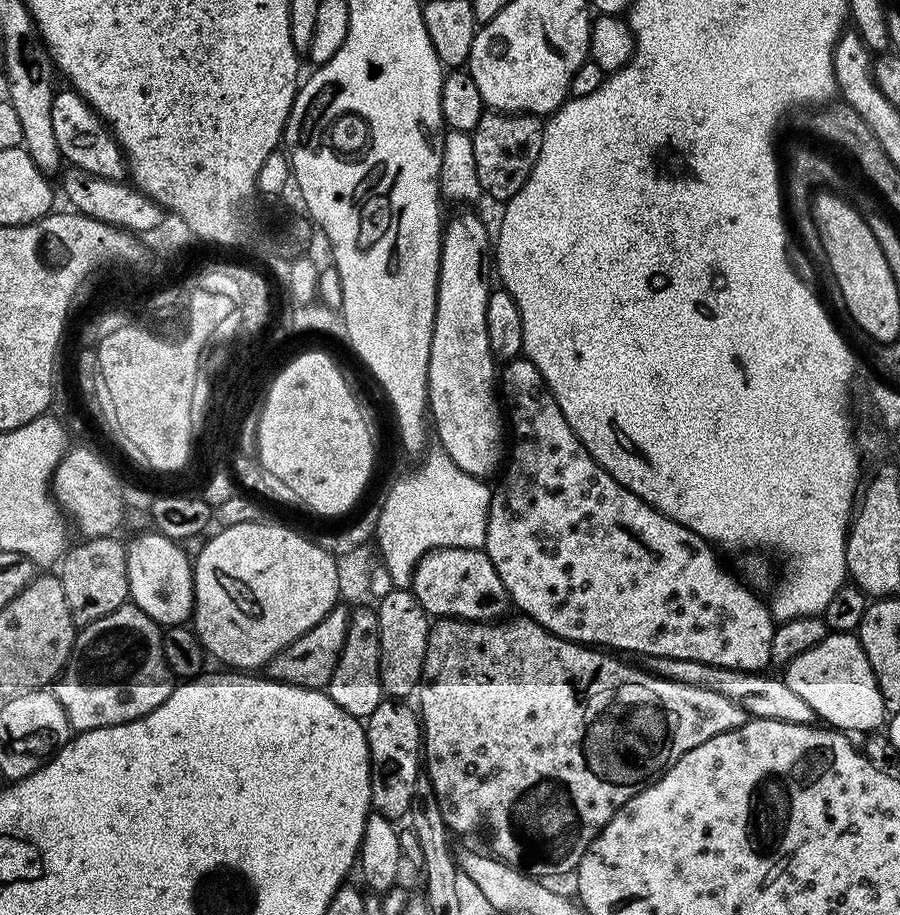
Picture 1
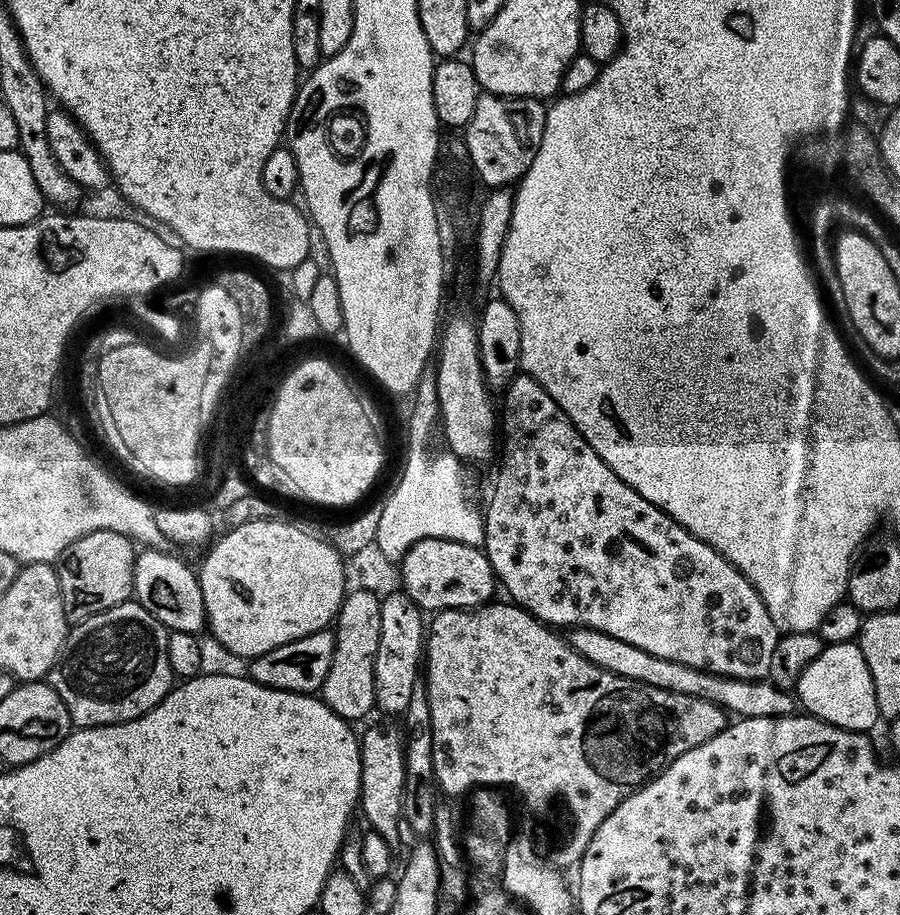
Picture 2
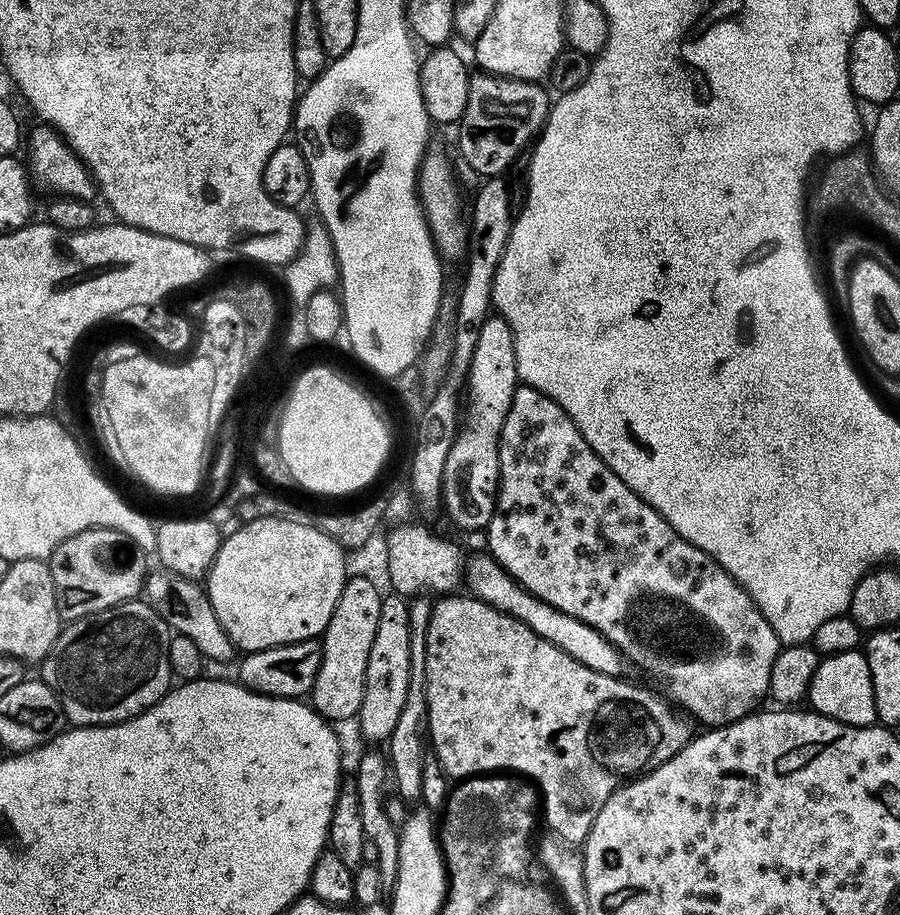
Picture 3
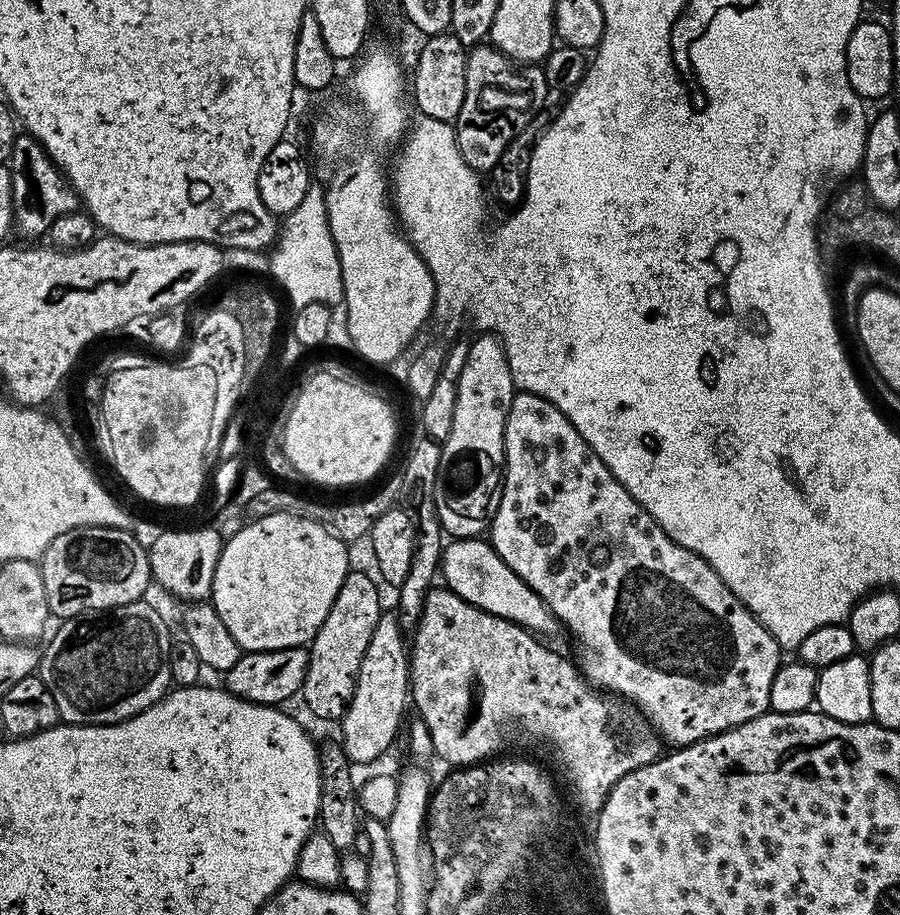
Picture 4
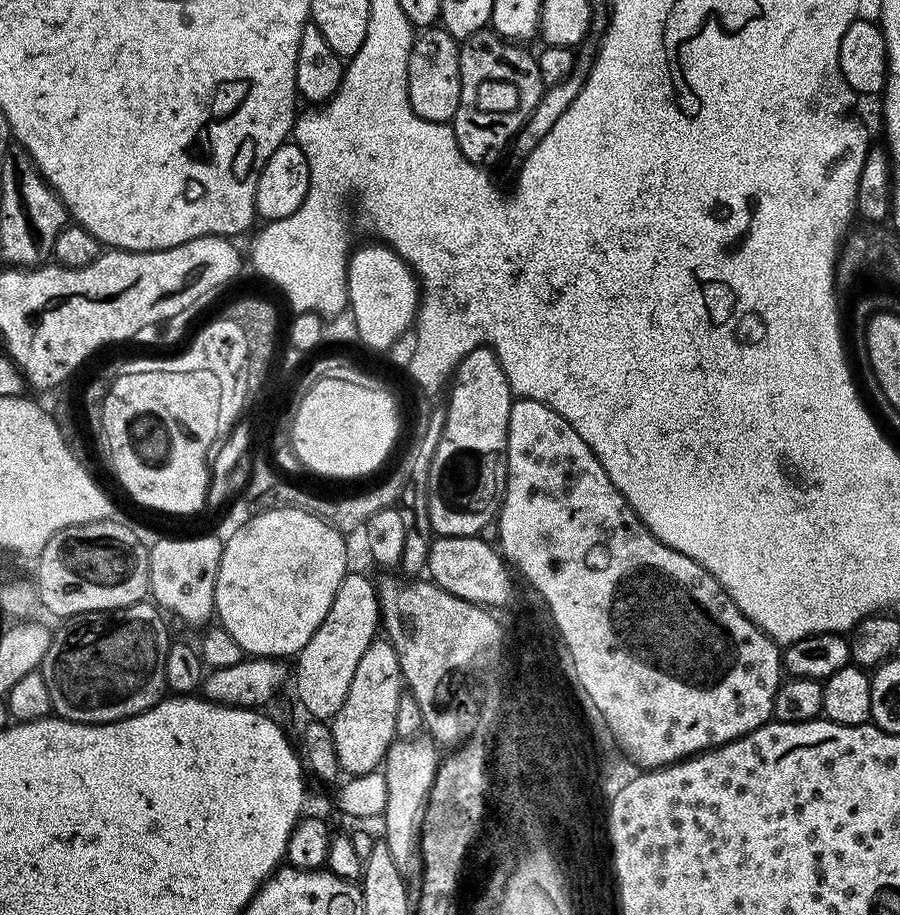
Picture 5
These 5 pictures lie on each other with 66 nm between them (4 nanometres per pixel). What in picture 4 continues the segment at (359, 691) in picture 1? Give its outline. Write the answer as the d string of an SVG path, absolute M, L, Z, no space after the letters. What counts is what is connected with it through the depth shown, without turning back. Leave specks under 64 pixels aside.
M348 571L342 582L342 590L338 590L338 598L334 598L334 606L330 606L330 614L326 614L326 622L322 622L318 634L308 648L308 669L302 697L304 696L305 706L320 720L343 720L350 700L354 698L358 666L362 666L362 654L366 654L366 646L370 646L370 638L374 638L374 626L378 626L378 618L382 614L379 587L381 588L381 585L373 577Z

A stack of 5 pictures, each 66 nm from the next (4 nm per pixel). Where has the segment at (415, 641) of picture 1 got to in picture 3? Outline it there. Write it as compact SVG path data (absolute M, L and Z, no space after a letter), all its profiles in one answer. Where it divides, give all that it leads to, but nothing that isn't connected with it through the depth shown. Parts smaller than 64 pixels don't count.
M395 594L385 595L382 602L374 646L370 646L370 658L366 662L366 694L362 698L358 717L360 732L368 740L387 741L388 735L401 727L400 715L408 704L408 683L414 680L410 672L408 603L405 597Z

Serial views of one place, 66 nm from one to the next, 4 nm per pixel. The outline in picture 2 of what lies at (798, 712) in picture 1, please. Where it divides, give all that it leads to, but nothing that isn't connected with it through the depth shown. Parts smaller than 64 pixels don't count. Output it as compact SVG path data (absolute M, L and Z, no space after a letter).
M573 627L569 632L572 633L567 633L566 639L572 645L572 649L582 654L582 658L594 662L594 666L610 670L610 674L618 674L620 677L654 686L656 689L670 690L671 693L700 697L719 705L729 713L736 713L734 715L740 718L787 716L795 711L795 697L769 681L738 680L714 675L694 666L686 666L682 662L670 662L666 658L646 654L646 650L638 650L638 646L630 646L630 642L622 642L622 638L614 638L614 634L606 634L602 630Z

